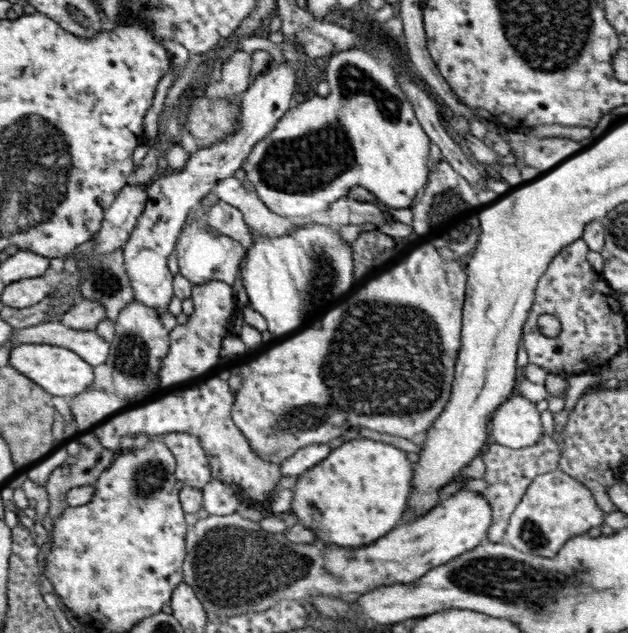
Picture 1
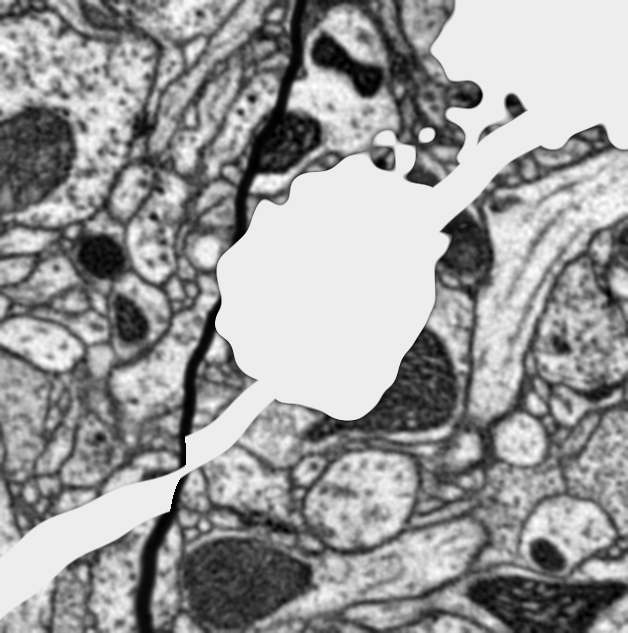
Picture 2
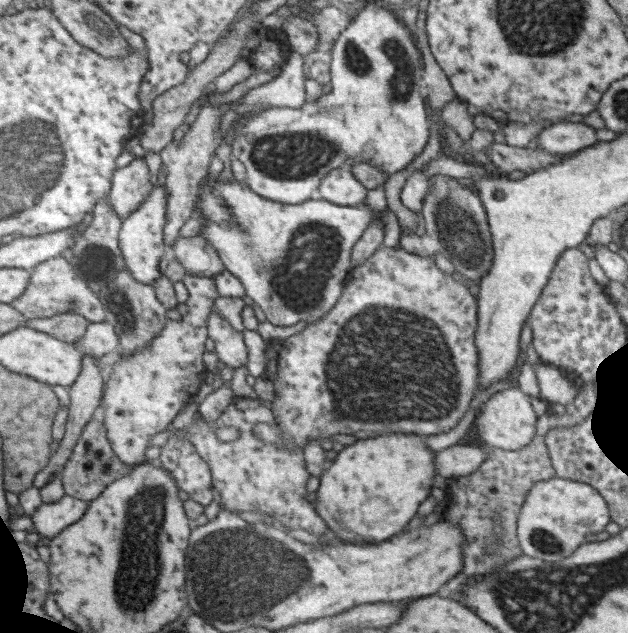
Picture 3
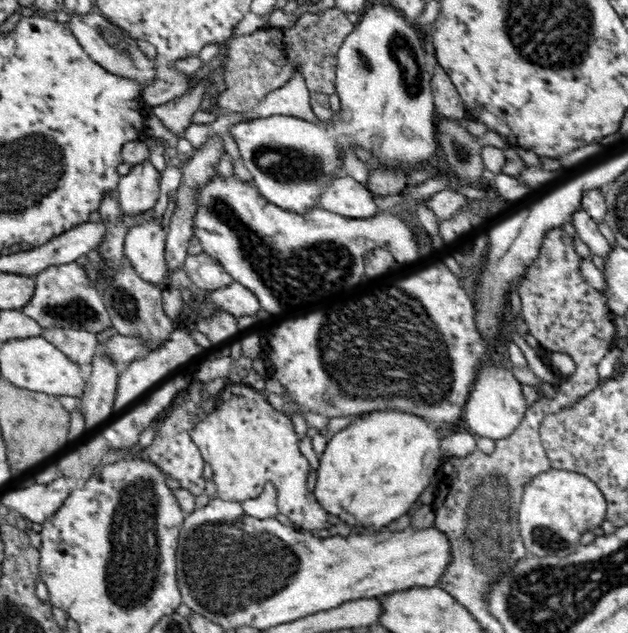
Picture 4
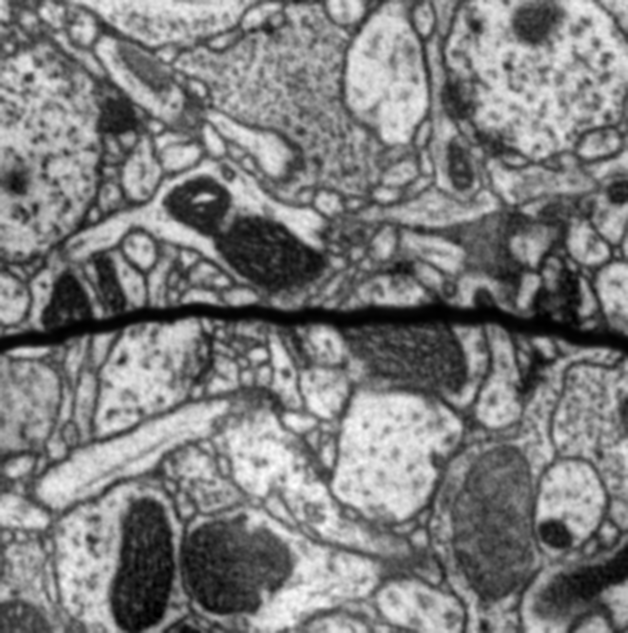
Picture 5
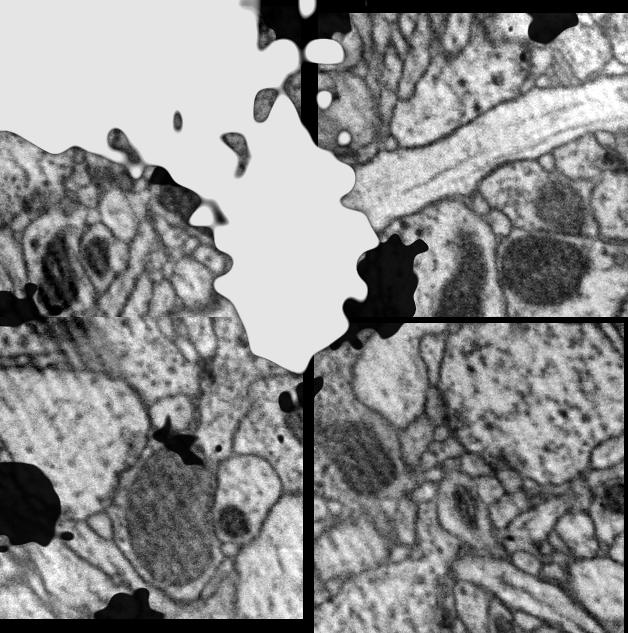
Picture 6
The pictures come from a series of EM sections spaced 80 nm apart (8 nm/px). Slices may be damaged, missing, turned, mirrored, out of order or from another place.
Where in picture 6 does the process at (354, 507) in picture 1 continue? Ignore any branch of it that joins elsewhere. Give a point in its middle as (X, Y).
(73, 431)

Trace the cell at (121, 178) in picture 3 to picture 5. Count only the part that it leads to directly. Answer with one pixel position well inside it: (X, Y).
(140, 175)

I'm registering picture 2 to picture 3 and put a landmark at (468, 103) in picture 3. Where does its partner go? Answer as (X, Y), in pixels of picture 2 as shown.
(446, 89)

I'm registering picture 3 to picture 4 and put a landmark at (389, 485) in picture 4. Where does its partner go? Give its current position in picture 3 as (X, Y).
(396, 496)

